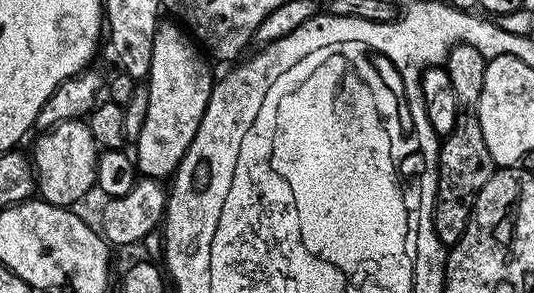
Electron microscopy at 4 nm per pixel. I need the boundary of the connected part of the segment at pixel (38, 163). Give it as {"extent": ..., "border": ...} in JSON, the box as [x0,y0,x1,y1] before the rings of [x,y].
{"extent":[32,120,100,207],"border":[[[68,120],[51,130],[37,135],[38,143],[32,153],[34,180],[41,201],[53,206],[77,207],[77,202],[96,186],[96,164],[100,147],[92,140],[90,123],[86,120]]]}

